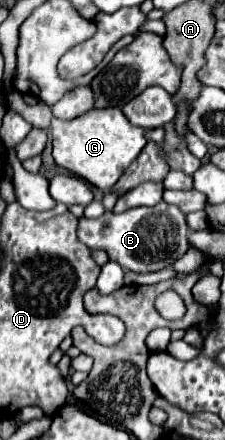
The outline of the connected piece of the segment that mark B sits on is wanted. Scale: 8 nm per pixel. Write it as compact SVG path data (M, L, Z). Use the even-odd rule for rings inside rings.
M165 201L153 207L133 207L123 213L105 213L99 219L81 219L79 221L79 241L89 245L91 249L107 251L111 261L117 261L123 269L135 273L161 271L171 267L175 259L179 259L189 249L189 227L185 215L175 209L175 205L167 205Z

